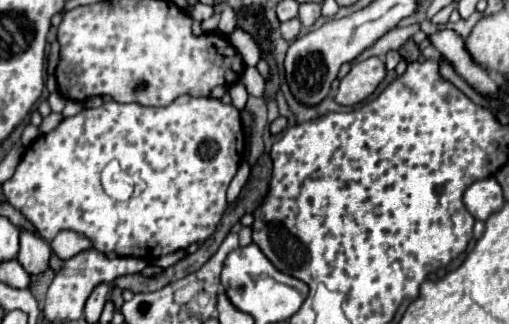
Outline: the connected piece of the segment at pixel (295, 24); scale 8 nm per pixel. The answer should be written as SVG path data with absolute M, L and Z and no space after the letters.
M292 18L292 20L288 20L288 22L282 22L282 24L280 24L280 34L282 34L282 38L284 38L284 40L292 42L292 40L296 40L296 38L298 38L300 28L302 28L300 20L298 20L298 18Z

